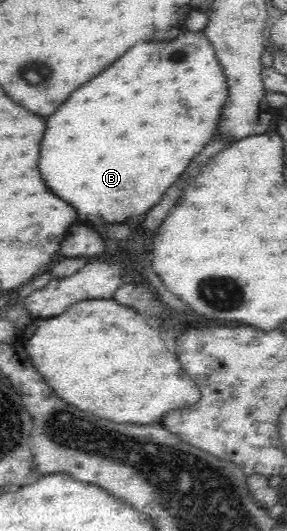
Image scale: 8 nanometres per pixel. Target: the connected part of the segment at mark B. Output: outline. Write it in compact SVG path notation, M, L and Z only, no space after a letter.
M184 31L182 35L178 35L178 39L172 39L172 41L166 41L166 43L160 43L160 41L158 43L156 41L154 43L138 43L126 55L122 55L122 59L118 59L112 67L108 67L102 75L88 81L80 89L76 89L74 95L70 95L70 99L48 119L48 129L46 129L46 135L44 135L44 141L42 141L42 157L40 157L42 177L44 177L44 181L46 181L46 185L50 187L52 193L56 193L58 197L62 197L64 201L68 201L76 207L78 217L84 223L90 221L90 223L104 223L104 225L114 223L115 225L116 221L126 221L132 215L142 215L152 205L156 205L160 201L164 191L188 167L190 159L198 151L202 151L206 147L206 143L214 137L214 131L218 129L218 119L222 117L222 107L226 107L228 89L226 74L224 74L224 70L218 62L214 46L210 44L203 31Z

